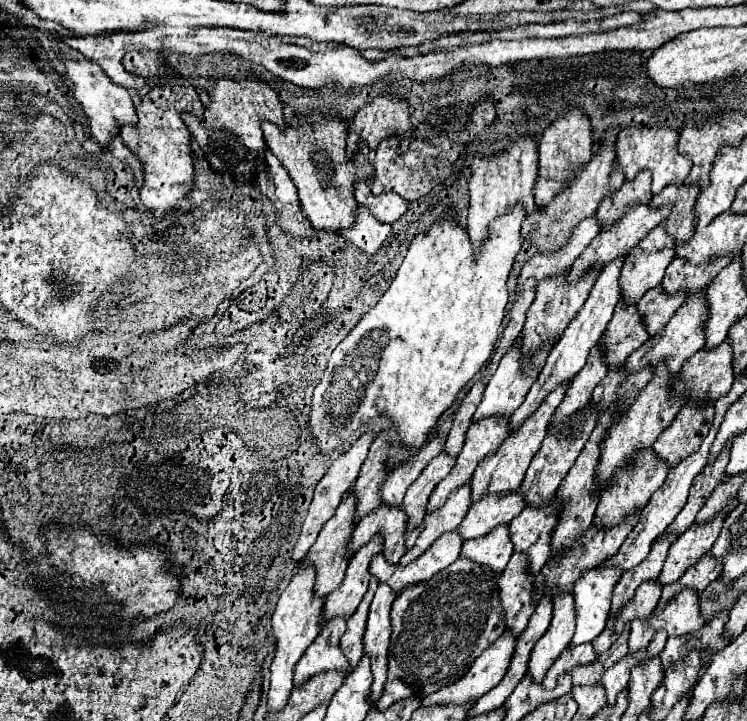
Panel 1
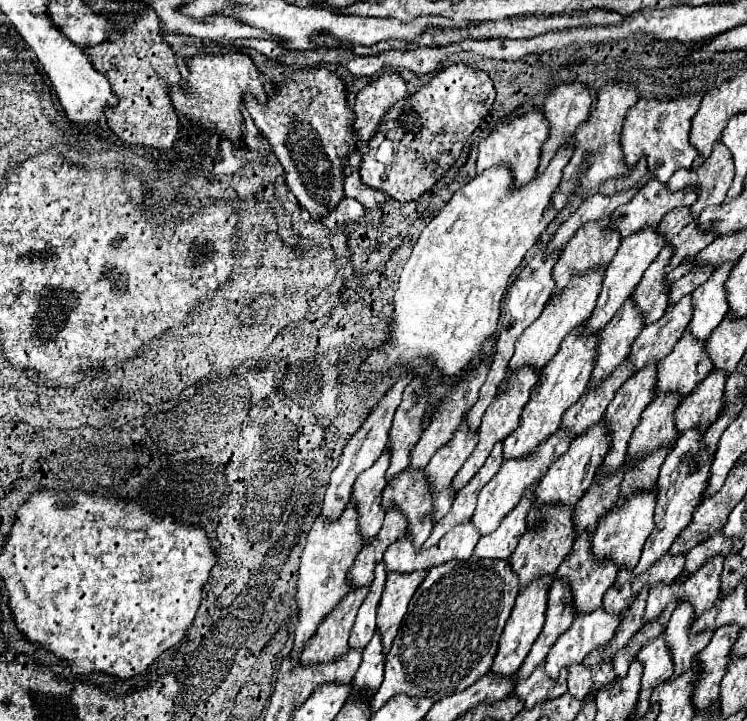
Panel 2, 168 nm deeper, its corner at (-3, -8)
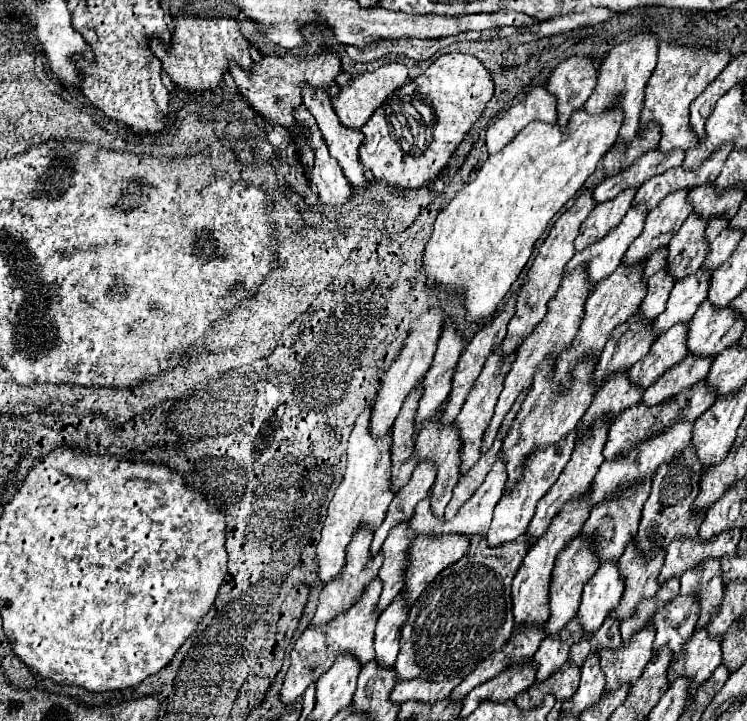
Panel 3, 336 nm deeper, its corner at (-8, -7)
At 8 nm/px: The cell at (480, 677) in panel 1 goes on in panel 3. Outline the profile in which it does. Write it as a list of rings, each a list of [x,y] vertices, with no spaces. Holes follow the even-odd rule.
[[[586,495],[586,499],[578,499],[578,503],[568,503],[566,507],[562,507],[562,511],[558,511],[558,519],[554,519],[554,523],[550,523],[550,531],[546,531],[546,535],[542,535],[542,539],[538,539],[538,543],[534,543],[534,547],[528,549],[522,567],[516,571],[514,575],[514,583],[512,583],[512,599],[514,599],[514,621],[516,627],[524,627],[524,625],[544,625],[548,615],[550,615],[550,579],[552,579],[552,569],[554,569],[554,561],[560,553],[560,549],[580,533],[582,525],[586,523],[590,515],[590,495]]]

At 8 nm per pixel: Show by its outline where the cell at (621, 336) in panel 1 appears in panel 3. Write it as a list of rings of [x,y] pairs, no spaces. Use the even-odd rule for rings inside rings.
[[[692,213],[678,233],[672,237],[668,249],[668,273],[676,279],[684,279],[698,271],[710,251],[706,243],[706,225],[708,219]]]

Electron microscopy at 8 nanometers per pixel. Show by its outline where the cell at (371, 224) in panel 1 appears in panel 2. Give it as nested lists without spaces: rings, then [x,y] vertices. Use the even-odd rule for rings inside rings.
[[[345,197],[322,222],[328,228],[340,228],[345,224],[361,222],[363,216],[365,208],[356,200]]]

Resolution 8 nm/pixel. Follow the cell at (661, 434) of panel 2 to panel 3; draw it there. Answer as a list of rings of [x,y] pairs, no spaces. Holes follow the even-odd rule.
[[[688,355],[686,359],[682,359],[682,363],[678,363],[678,367],[666,371],[666,375],[662,375],[662,379],[658,379],[658,383],[650,387],[650,391],[644,391],[642,401],[652,407],[678,395],[682,389],[692,387],[708,375],[712,361],[714,359],[690,359]]]

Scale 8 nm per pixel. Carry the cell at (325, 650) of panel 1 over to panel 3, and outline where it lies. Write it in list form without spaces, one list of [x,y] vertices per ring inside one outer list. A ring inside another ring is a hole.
[[[356,531],[354,539],[350,541],[350,547],[346,547],[346,567],[342,569],[342,575],[338,575],[338,579],[332,579],[320,591],[318,609],[316,609],[316,615],[312,619],[312,625],[324,625],[324,623],[332,621],[338,613],[346,611],[346,607],[350,607],[362,595],[364,587],[378,575],[378,571],[382,567],[382,551],[378,555],[370,555],[372,533],[374,531]]]

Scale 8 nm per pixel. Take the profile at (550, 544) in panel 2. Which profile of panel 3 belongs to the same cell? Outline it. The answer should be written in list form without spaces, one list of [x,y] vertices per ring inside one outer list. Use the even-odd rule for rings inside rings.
[[[594,427],[594,431],[590,431],[590,439],[586,439],[586,443],[576,443],[574,447],[574,455],[570,459],[570,463],[566,463],[566,471],[562,471],[562,475],[558,477],[558,481],[554,483],[554,487],[550,487],[550,491],[542,497],[542,503],[538,503],[536,507],[536,515],[534,519],[530,521],[530,527],[528,527],[528,535],[532,541],[536,541],[538,537],[542,537],[542,533],[548,529],[552,517],[560,511],[560,507],[574,499],[574,497],[580,497],[586,493],[586,489],[590,487],[594,475],[598,473],[598,467],[602,465],[604,461],[604,455],[602,455],[602,447],[606,443],[606,437],[608,437],[608,427]]]

